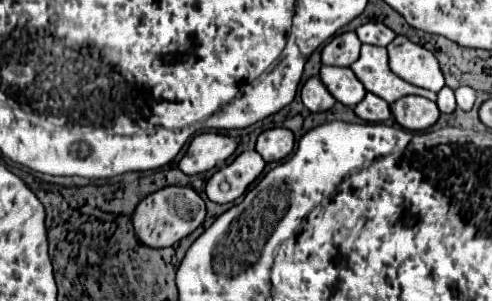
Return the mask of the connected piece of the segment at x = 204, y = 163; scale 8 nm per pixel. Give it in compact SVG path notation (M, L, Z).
M198 133L184 157L180 159L178 167L186 173L186 175L196 175L196 173L204 173L212 167L216 167L218 163L226 161L238 147L238 141L226 133Z

